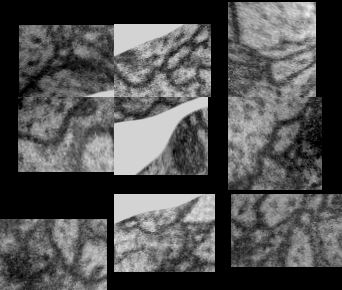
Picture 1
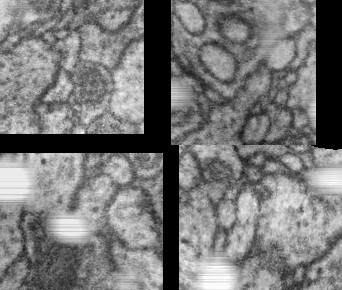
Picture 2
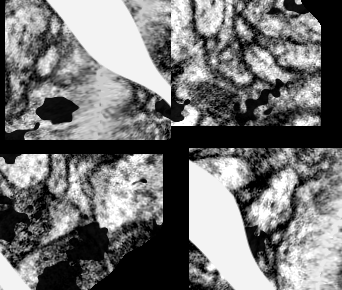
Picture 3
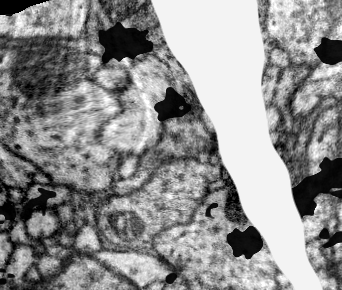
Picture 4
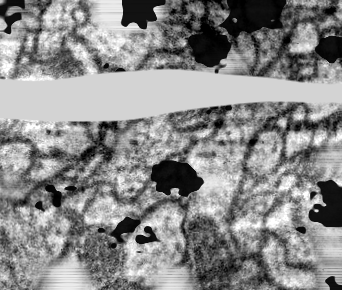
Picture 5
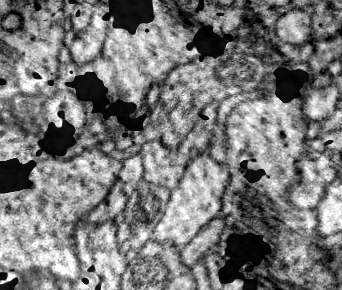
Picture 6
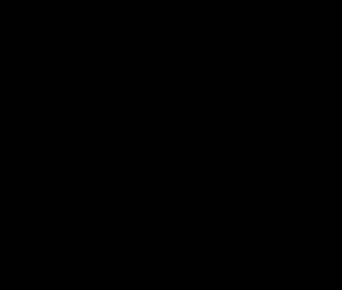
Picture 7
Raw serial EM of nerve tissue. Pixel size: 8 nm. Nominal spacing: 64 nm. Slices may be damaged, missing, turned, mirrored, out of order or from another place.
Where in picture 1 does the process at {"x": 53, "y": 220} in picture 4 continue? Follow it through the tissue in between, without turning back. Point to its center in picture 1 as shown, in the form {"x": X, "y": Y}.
{"x": 286, "y": 198}

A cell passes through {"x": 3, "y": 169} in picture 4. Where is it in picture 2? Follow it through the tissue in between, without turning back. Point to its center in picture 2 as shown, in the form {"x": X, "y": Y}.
{"x": 93, "y": 198}

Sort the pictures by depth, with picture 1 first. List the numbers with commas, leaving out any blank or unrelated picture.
1, 3, 5, 2, 6, 4

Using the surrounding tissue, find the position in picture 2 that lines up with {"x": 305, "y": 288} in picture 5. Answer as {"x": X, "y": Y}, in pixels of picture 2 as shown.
{"x": 150, "y": 273}

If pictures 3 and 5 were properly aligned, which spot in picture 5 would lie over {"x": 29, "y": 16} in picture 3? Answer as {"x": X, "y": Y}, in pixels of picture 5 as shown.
{"x": 69, "y": 140}

